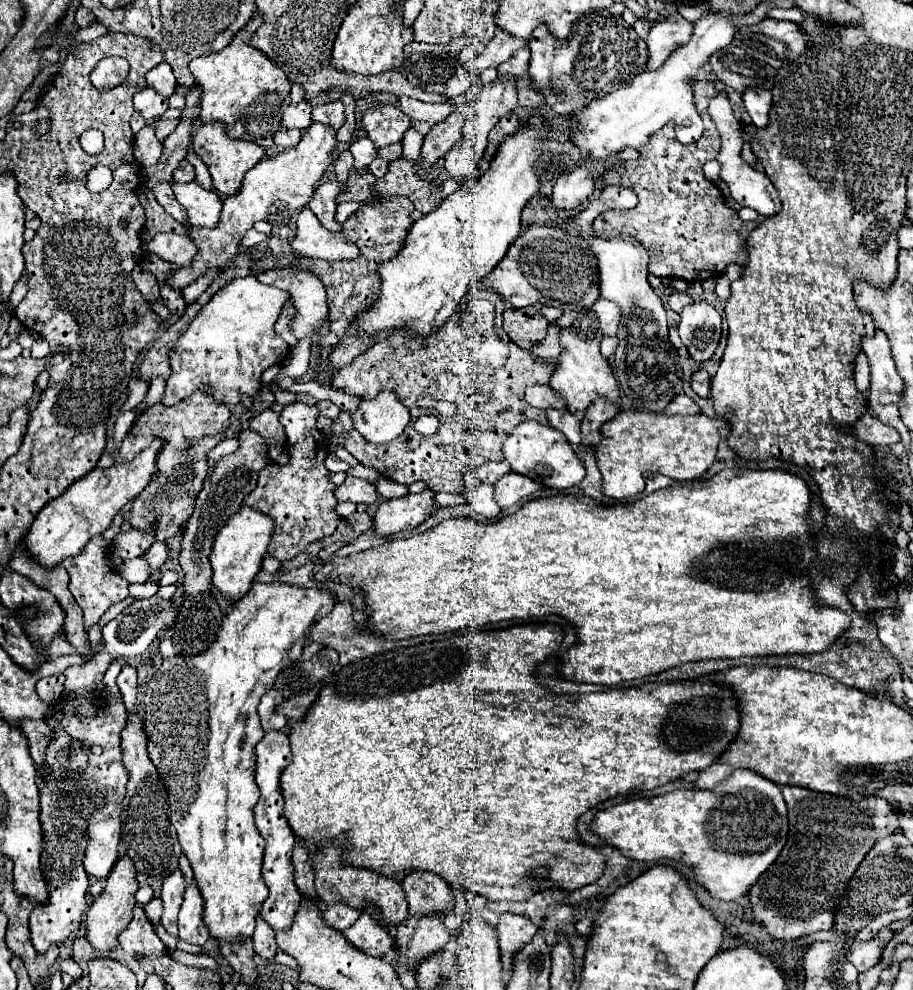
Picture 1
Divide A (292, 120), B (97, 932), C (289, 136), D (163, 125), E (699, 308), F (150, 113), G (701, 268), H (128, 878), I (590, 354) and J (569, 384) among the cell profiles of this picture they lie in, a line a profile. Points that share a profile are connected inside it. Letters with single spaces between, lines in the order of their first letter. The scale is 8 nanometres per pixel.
A
B H
C
D
E
F
G
I J

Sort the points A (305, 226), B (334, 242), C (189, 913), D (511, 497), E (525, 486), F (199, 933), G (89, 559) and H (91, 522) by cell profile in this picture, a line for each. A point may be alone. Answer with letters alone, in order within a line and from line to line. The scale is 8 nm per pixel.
A B
C F
D E
G
H

